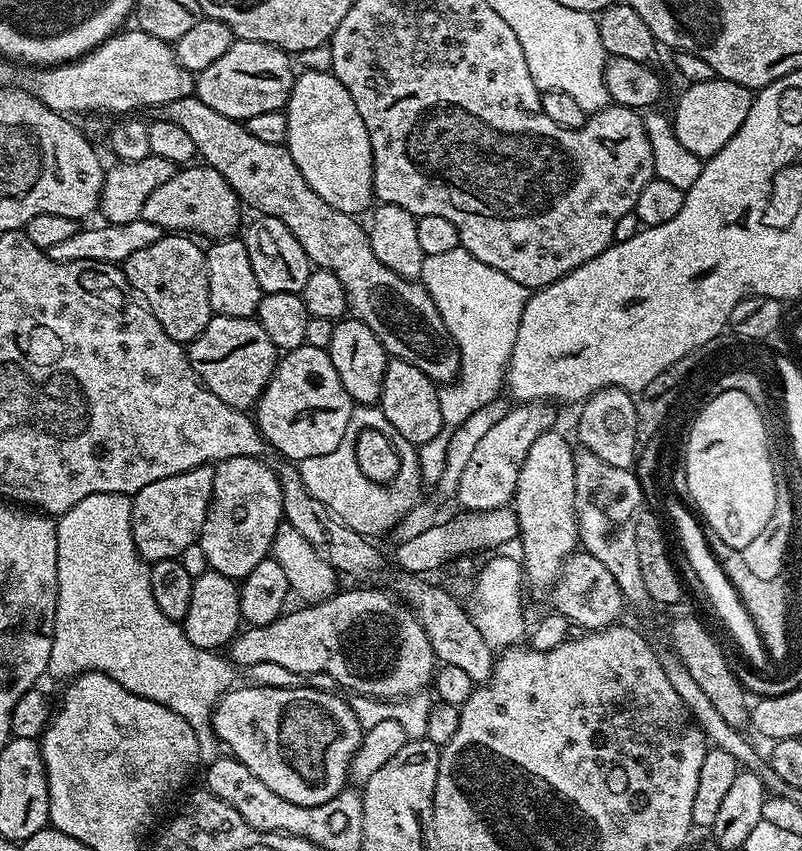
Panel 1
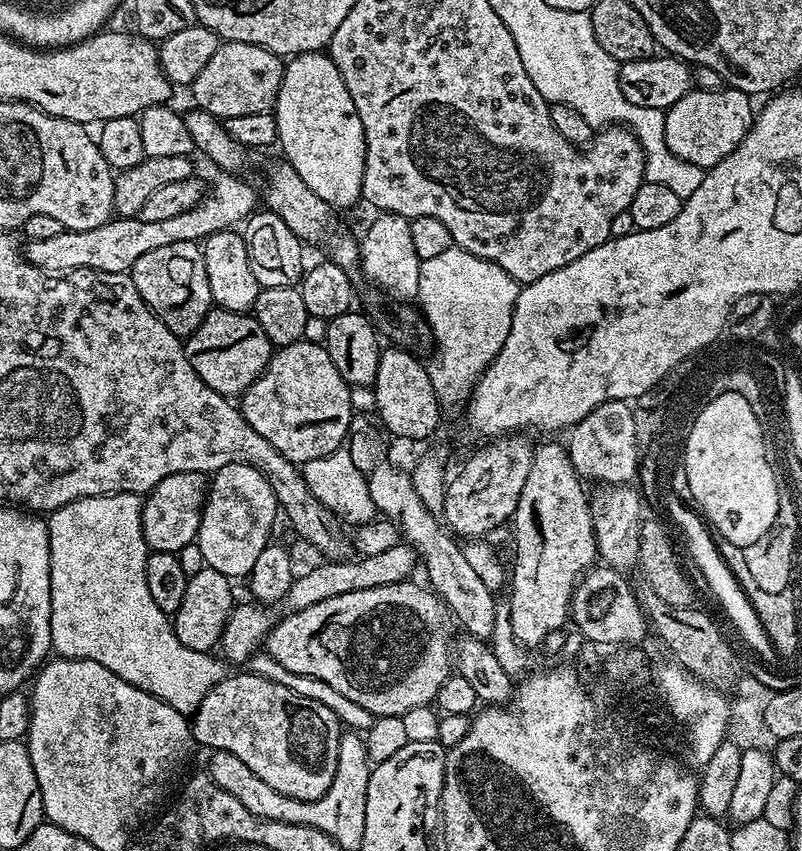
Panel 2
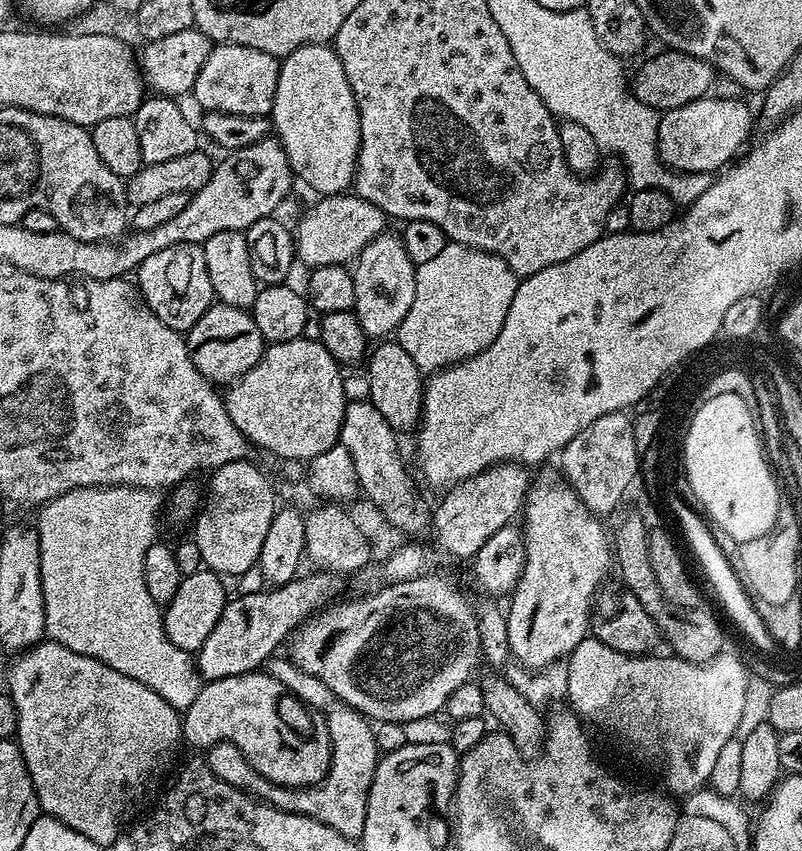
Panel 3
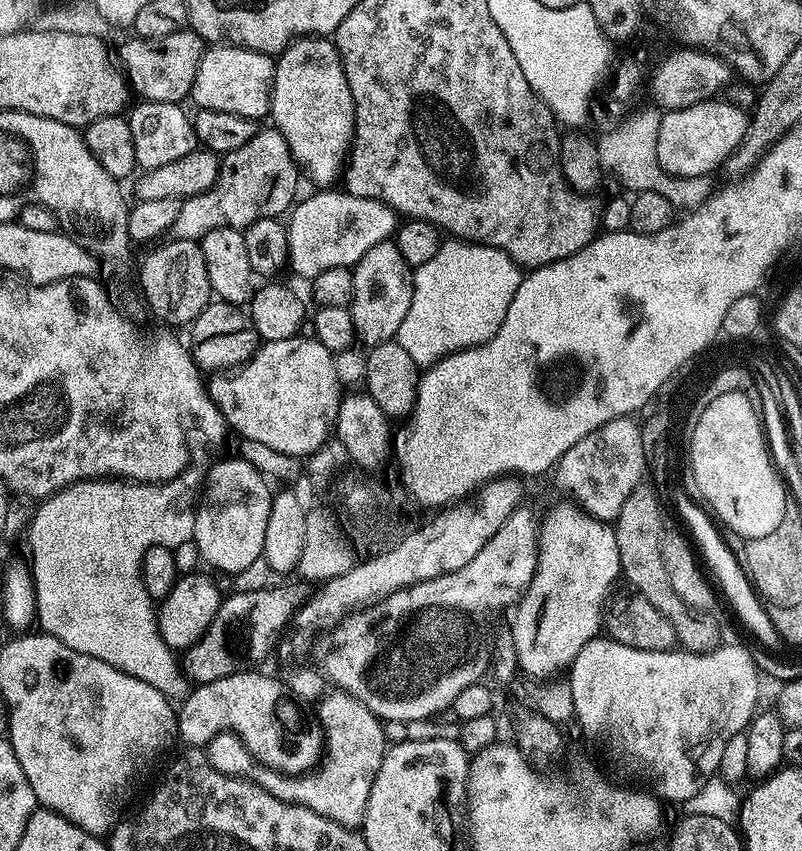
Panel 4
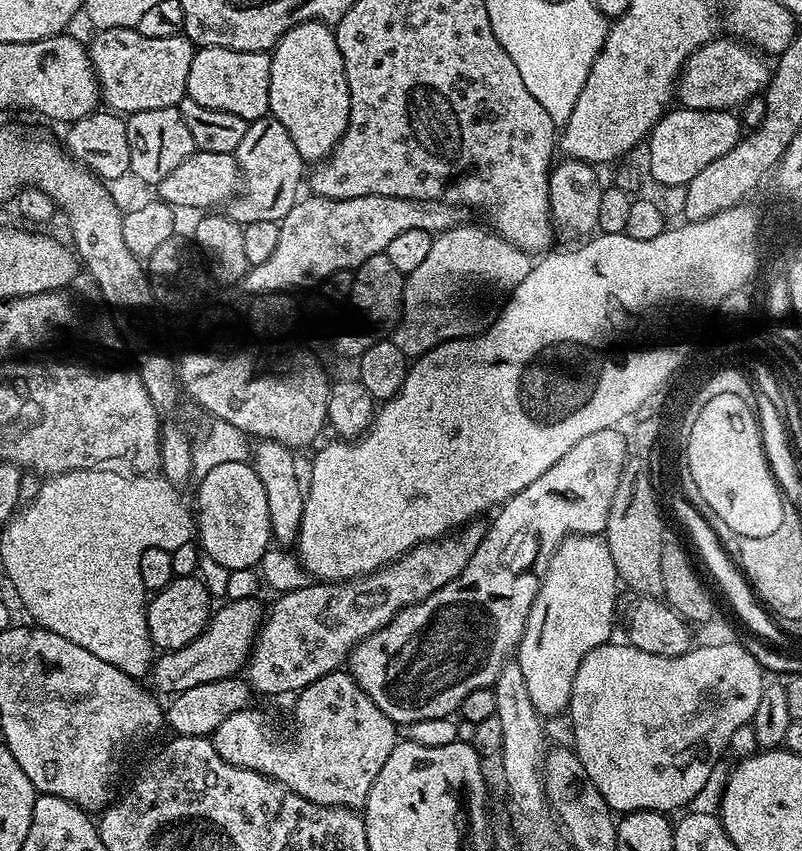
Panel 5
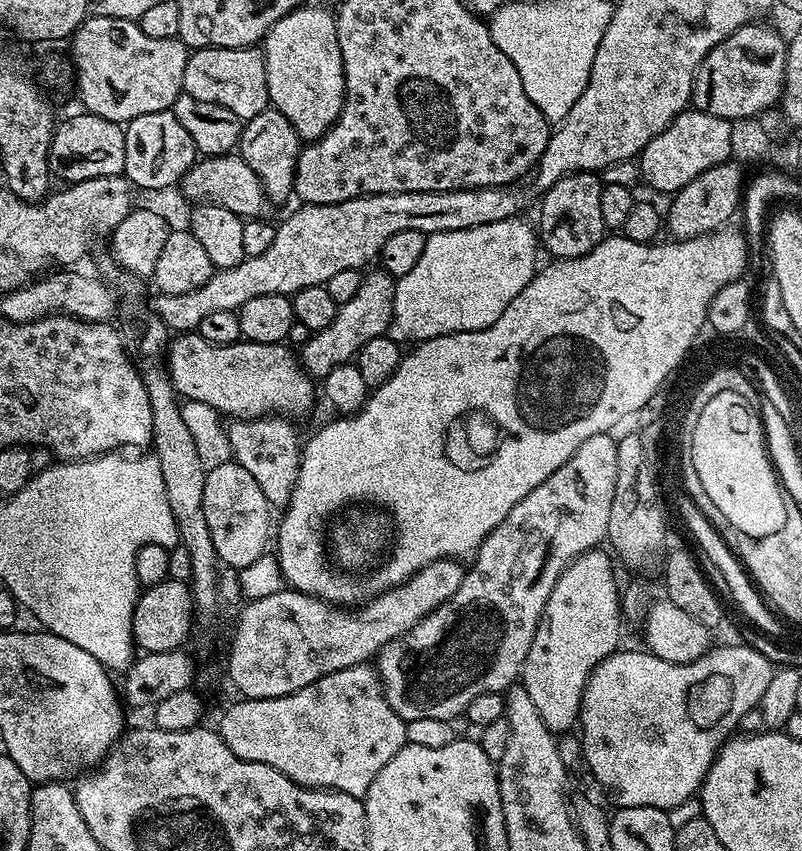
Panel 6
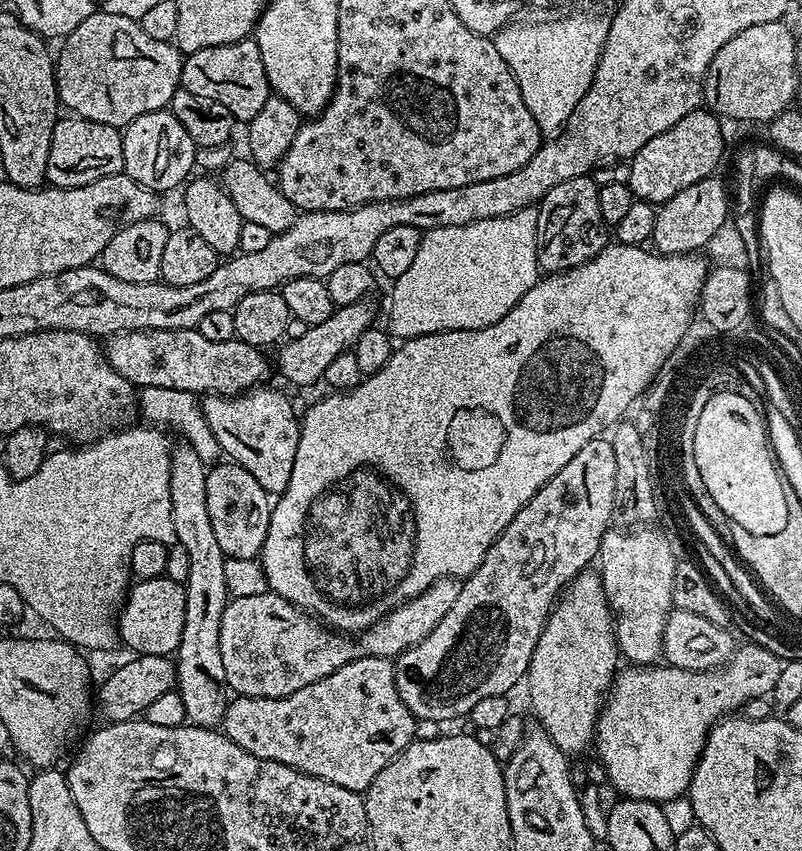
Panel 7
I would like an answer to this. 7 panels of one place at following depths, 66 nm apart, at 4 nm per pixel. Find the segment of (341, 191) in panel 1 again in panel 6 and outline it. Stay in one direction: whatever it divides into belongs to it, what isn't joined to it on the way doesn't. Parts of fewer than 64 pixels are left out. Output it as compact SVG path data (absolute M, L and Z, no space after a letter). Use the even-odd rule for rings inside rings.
M301 6L288 12L265 34L262 41L266 86L271 107L276 108L290 121L301 141L311 142L324 136L340 116L344 105L344 67L342 50L338 46L336 18L324 8Z

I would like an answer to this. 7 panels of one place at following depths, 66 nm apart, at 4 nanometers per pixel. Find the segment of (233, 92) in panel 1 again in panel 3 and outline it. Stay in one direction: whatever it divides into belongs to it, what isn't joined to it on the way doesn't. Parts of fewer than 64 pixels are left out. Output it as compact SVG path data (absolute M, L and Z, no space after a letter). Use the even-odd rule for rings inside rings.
M217 44L213 47L210 58L206 58L206 66L202 66L202 74L198 74L198 82L194 82L191 95L196 96L196 100L201 104L204 112L268 116L274 106L274 94L278 90L279 73L280 60L275 56L266 54L262 50L254 50L250 46Z

